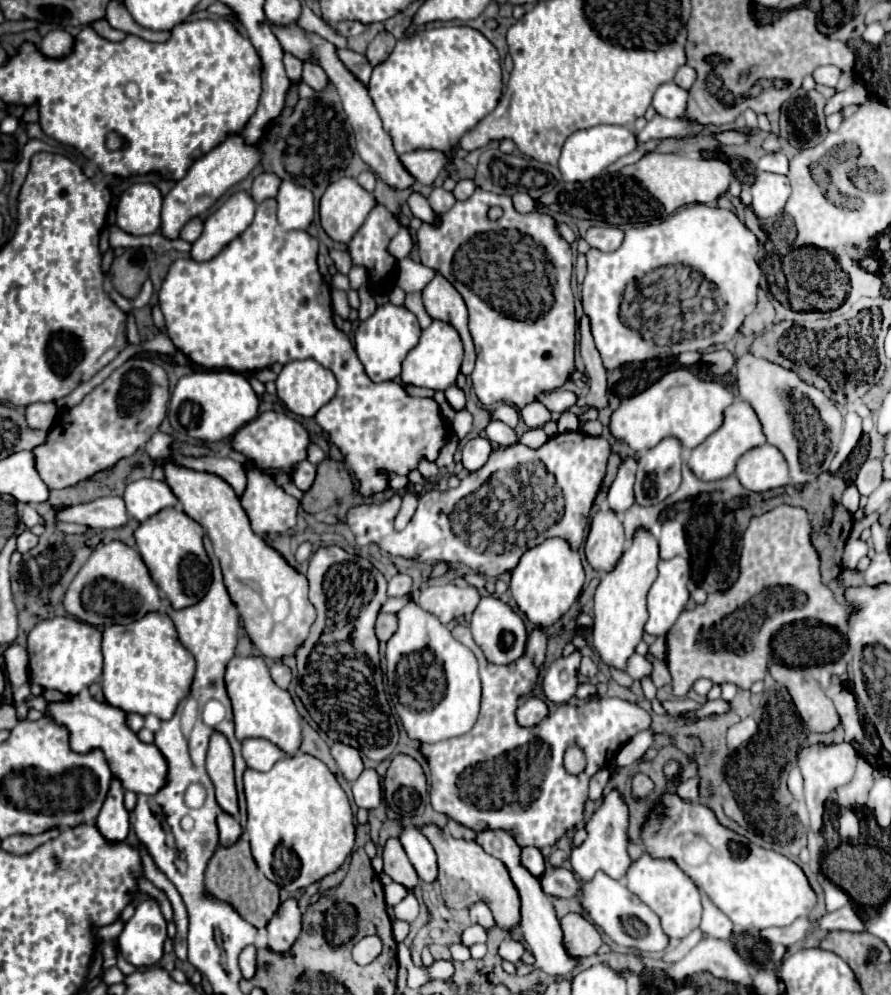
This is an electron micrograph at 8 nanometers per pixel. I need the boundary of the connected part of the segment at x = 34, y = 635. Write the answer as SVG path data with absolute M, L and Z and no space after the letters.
M54 617L40 621L28 633L28 655L30 655L30 681L44 689L56 689L66 695L76 695L88 689L102 677L102 633L74 617Z

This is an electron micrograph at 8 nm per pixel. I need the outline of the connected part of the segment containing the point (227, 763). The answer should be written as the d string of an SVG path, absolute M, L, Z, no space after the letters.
M214 731L208 745L206 755L206 771L216 787L216 799L218 805L230 813L238 815L238 799L236 799L236 787L234 787L234 767L232 767L232 751L228 739Z

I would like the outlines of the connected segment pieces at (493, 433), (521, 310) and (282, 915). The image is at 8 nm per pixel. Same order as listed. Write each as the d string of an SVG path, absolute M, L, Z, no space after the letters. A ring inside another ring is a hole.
M490 421L486 427L486 435L498 447L510 447L510 445L518 443L518 435L514 433L514 429L510 429L508 425L504 425L500 421Z
M476 189L476 193L468 201L458 201L448 213L440 215L440 219L442 219L442 225L438 229L430 227L428 223L422 223L422 227L418 231L418 251L420 251L422 263L426 267L436 269L440 275L444 275L460 291L460 295L466 301L466 307L470 311L470 333L472 333L474 347L476 347L476 367L474 367L470 379L472 379L472 385L474 385L474 391L476 391L480 403L484 407L490 407L494 403L504 401L504 403L514 405L516 409L524 409L528 403L536 401L536 397L540 393L548 393L548 391L560 389L570 379L570 375L574 371L576 315L574 315L574 297L572 297L572 287L570 287L570 277L572 277L572 249L562 239L562 235L558 233L556 219L552 215L544 213L544 211L532 211L532 213L522 215L522 213L518 213L510 205L510 197L506 197L506 195L494 195L494 193L488 193L488 191L482 191L482 189ZM494 205L498 205L498 207L504 209L504 215L498 221L490 221L488 219L488 209L494 207ZM490 303L502 303L504 305L504 313L498 313L496 309L492 309Z
M288 899L280 905L272 921L268 923L268 947L274 953L288 955L290 947L300 935L300 909L294 899Z

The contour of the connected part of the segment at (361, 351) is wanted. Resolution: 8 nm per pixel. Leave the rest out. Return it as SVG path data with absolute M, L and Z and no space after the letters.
M384 303L366 321L360 321L360 327L356 331L356 353L372 381L392 381L400 375L402 361L408 355L408 351L418 345L418 339L420 325L418 319L414 319L414 313L406 311L406 307Z

